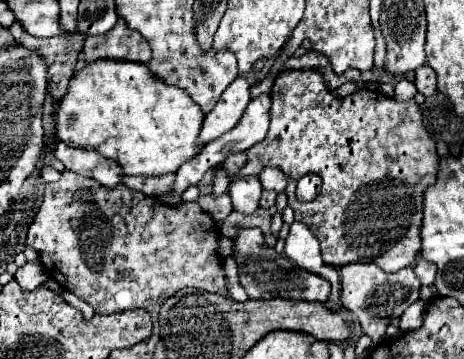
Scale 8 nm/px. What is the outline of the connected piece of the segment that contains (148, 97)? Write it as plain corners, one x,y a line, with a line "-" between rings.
94,60
82,70
74,72
68,92
58,100
58,110
54,114
56,136
74,148
92,148
102,156
118,162
124,174
142,174
142,176
160,176
176,172
186,160
198,154
196,138
202,128
204,112
196,102
190,100
188,92
182,88
170,86
160,78
152,76
150,68
142,62
126,60

